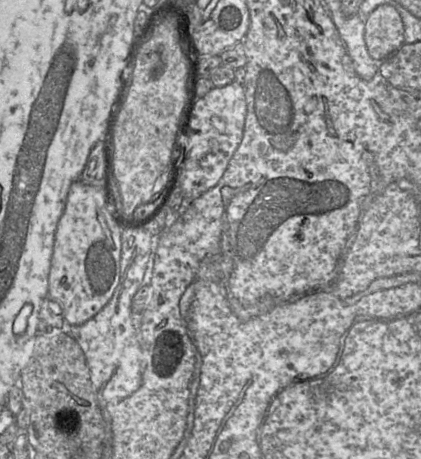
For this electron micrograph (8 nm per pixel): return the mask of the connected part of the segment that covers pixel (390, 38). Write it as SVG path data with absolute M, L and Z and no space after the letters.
M382 4L365 20L364 39L369 55L384 61L396 52L404 42L402 18L395 7Z

